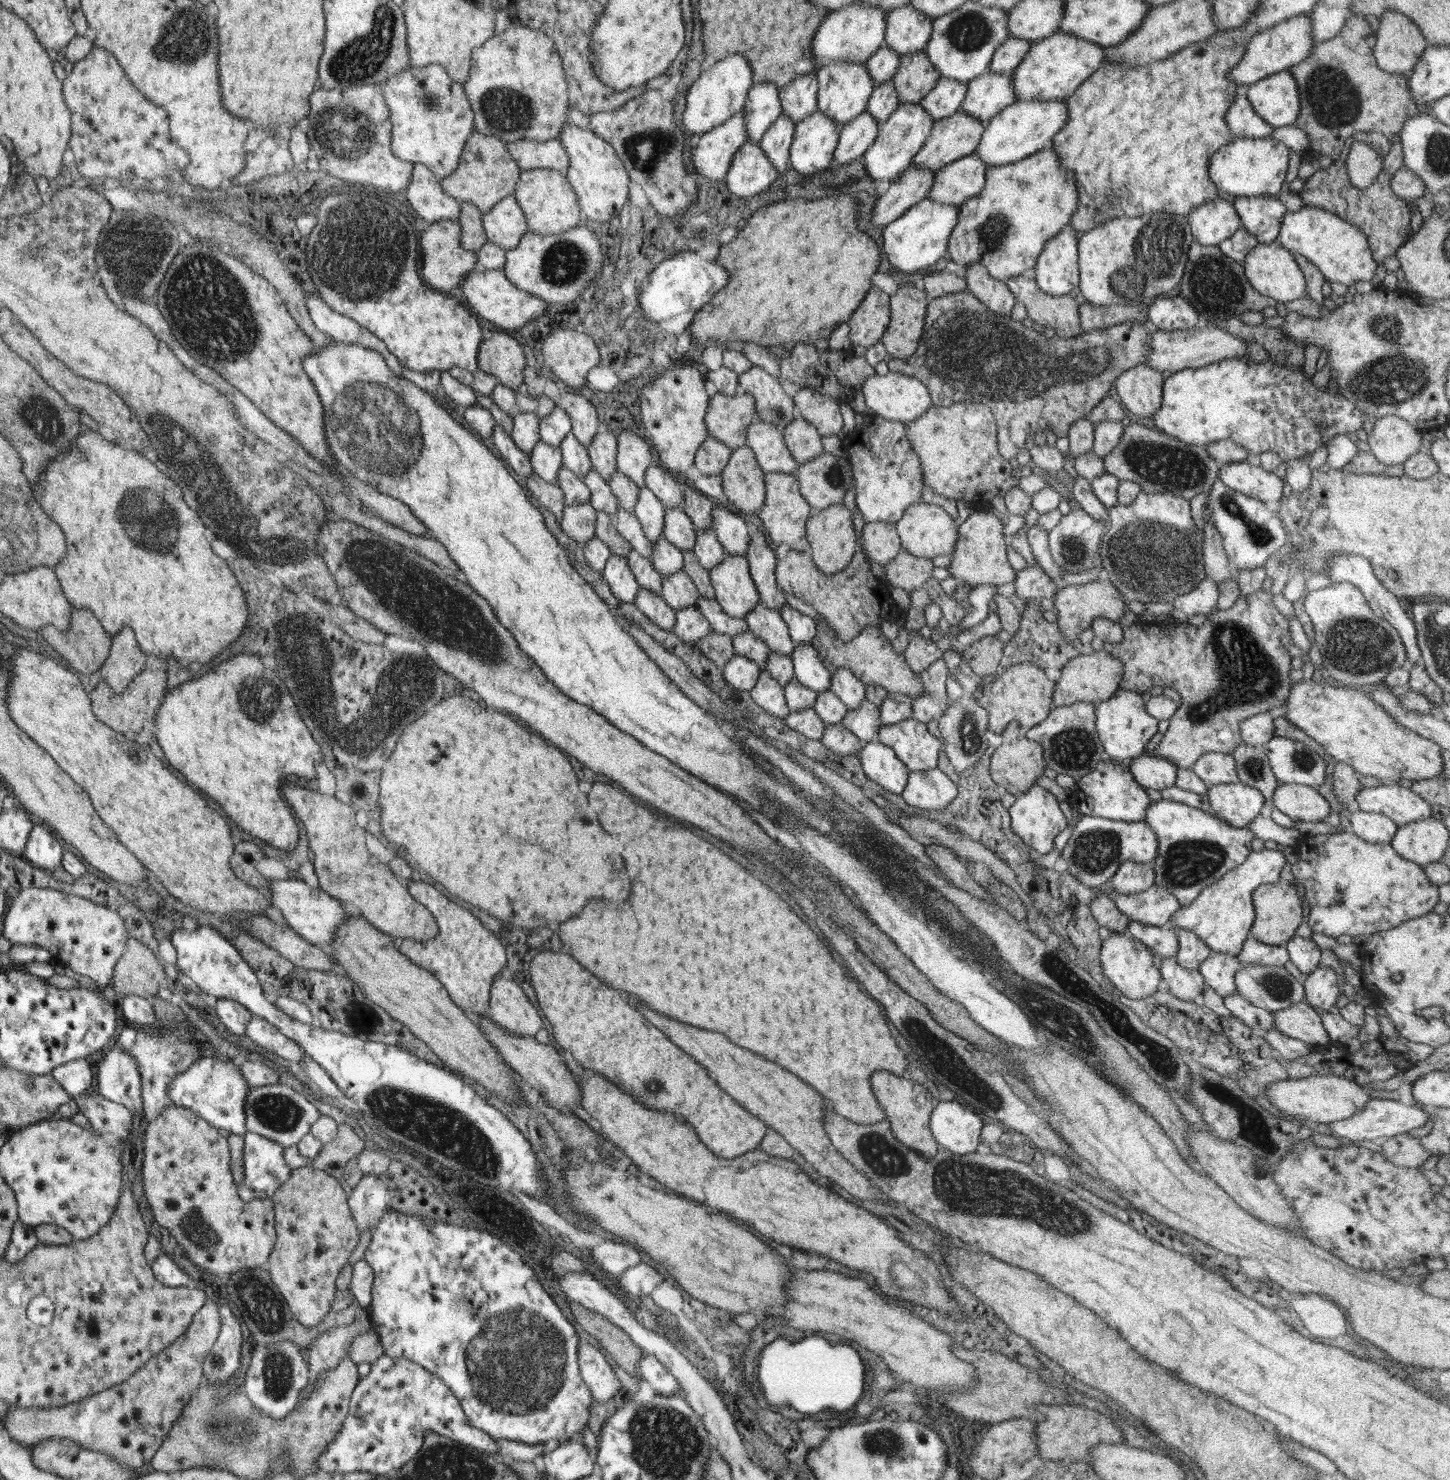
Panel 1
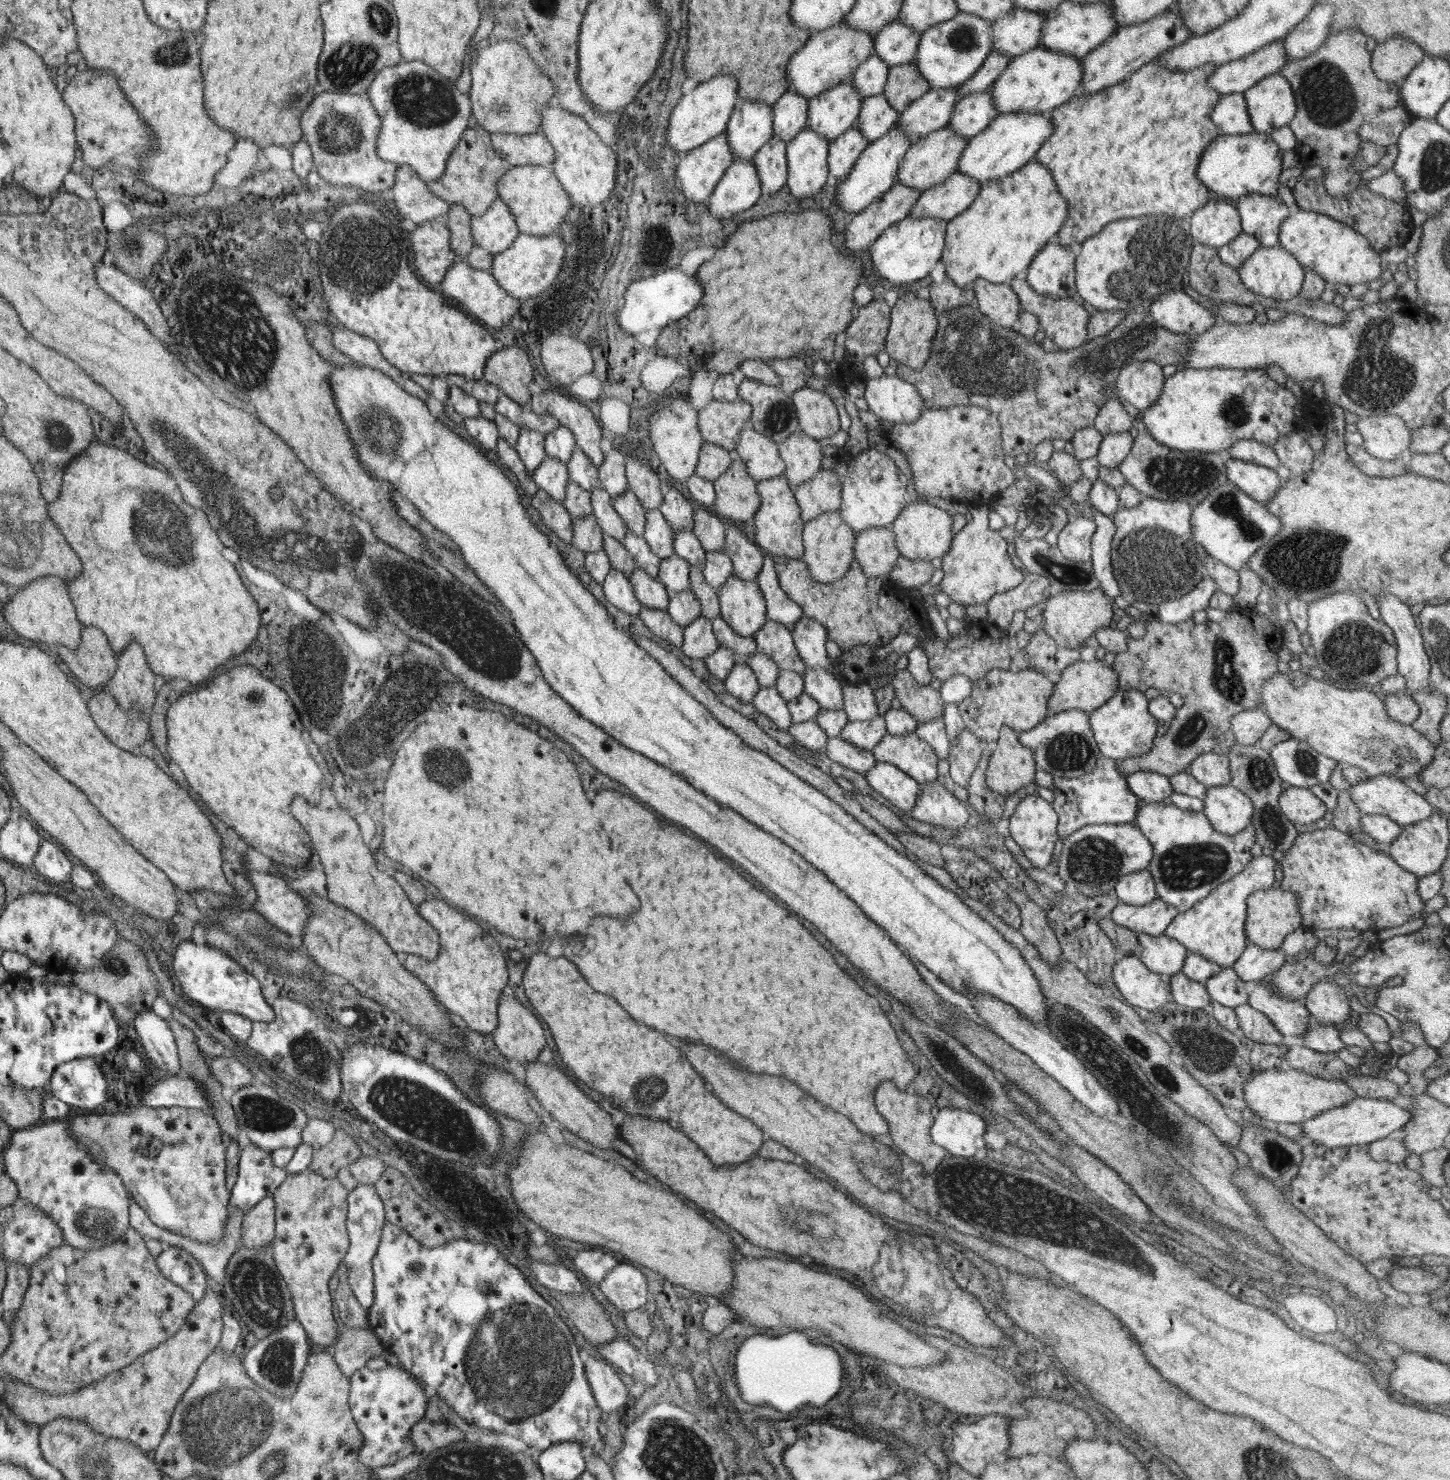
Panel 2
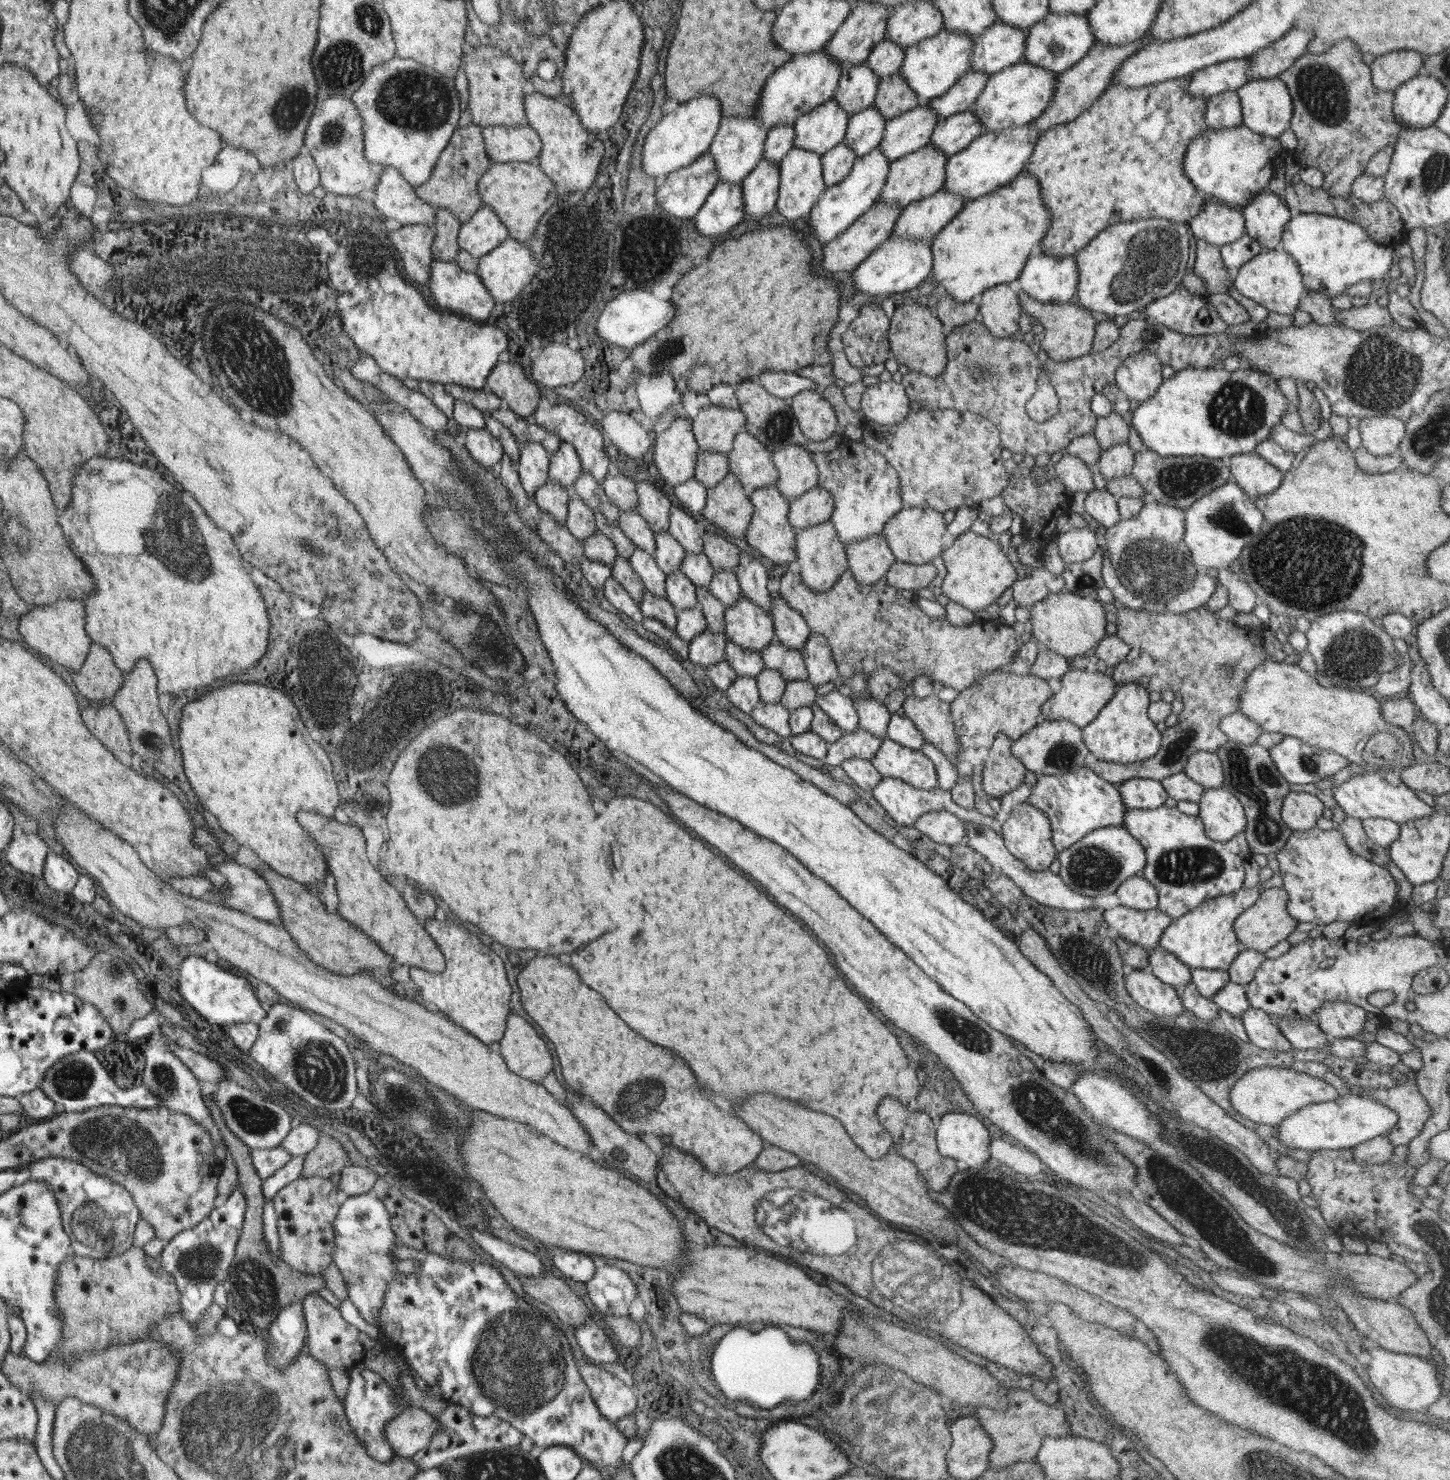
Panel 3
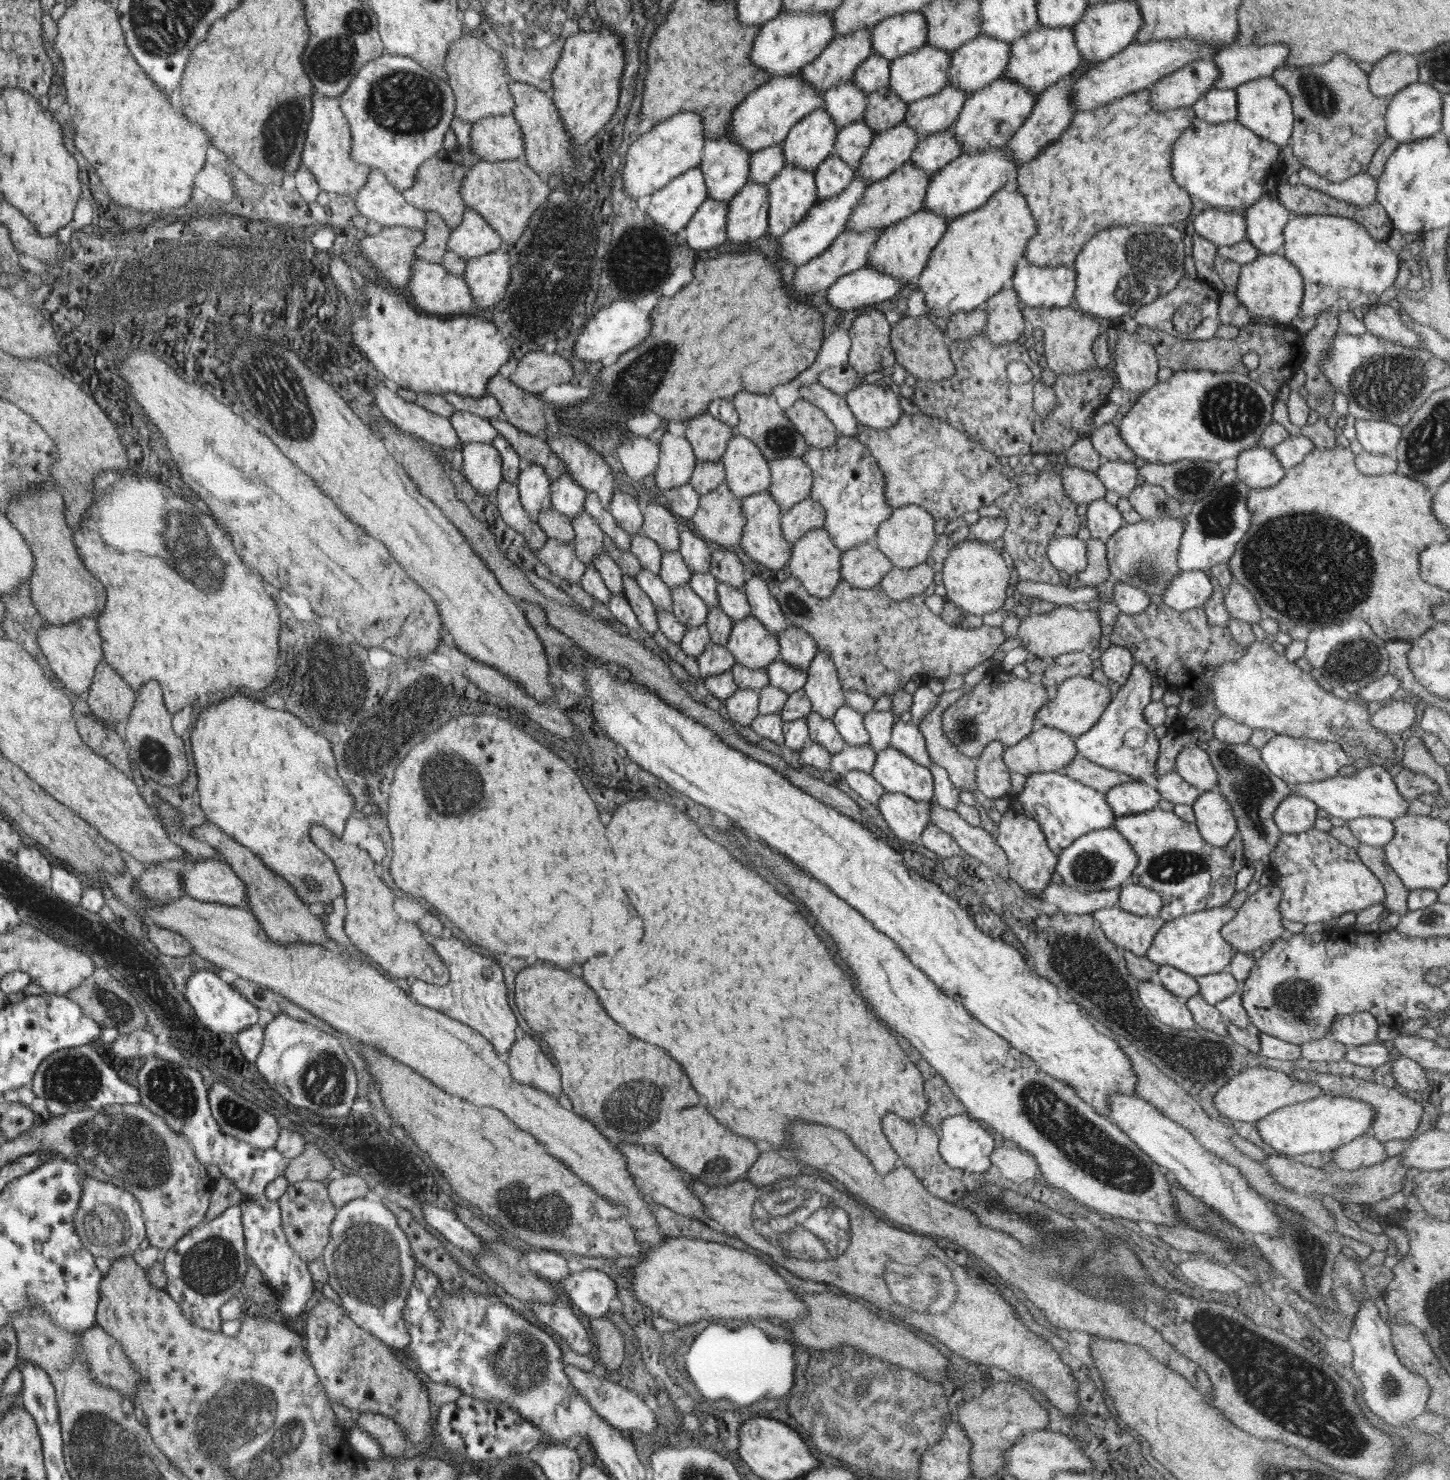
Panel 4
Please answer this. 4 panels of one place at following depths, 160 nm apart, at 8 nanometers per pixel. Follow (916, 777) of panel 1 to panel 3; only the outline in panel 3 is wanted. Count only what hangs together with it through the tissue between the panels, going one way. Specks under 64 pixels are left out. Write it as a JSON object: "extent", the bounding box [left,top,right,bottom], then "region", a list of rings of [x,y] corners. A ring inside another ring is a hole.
{"extent":[913,810,967,850],"region":[[[934,810],[934,812],[928,812],[924,816],[920,816],[918,820],[913,824],[922,834],[925,834],[929,839],[932,839],[935,843],[940,845],[948,845],[955,850],[958,847],[958,844],[964,843],[967,836],[967,824],[965,821],[962,821],[954,814],[950,814],[948,810]]]}

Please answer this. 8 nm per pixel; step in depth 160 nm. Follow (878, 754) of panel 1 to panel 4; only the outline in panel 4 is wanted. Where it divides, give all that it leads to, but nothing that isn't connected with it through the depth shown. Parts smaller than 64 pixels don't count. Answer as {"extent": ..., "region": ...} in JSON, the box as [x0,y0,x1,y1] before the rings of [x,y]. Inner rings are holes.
{"extent":[877,791,934,842],"region":[[[883,791],[877,808],[899,839],[914,842],[930,822],[934,798],[917,801],[907,794]]]}

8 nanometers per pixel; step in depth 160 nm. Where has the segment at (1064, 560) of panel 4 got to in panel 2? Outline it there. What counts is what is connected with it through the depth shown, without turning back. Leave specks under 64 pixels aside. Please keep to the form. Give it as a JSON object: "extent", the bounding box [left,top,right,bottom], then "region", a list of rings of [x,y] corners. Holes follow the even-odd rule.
{"extent":[1056,514,1096,561],"region":[[[1072,514],[1058,536],[1056,547],[1070,561],[1091,561],[1092,536],[1096,528],[1095,522],[1090,518]]]}

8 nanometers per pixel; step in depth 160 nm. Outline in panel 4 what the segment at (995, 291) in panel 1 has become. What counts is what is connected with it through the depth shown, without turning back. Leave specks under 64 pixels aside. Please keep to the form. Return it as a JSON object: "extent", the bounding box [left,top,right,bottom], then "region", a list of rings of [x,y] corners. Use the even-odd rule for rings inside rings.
{"extent":[984,286,1025,345],"region":[[[1006,286],[993,294],[984,305],[987,313],[984,334],[993,345],[1003,345],[1020,339],[1025,326],[1017,292]]]}

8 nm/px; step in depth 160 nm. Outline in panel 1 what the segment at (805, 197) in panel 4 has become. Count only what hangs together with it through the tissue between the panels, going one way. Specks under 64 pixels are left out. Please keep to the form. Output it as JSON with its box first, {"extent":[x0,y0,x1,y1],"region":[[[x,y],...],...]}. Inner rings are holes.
{"extent":[789,112,840,174],"region":[[[814,112],[795,124],[789,159],[800,174],[826,172],[834,164],[840,128],[832,118]]]}

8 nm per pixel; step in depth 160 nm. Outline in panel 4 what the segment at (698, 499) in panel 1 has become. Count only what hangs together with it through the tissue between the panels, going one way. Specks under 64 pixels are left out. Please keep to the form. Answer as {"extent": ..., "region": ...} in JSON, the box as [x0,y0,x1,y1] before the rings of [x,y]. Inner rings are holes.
{"extent":[709,549,747,590],"region":[[[726,549],[712,552],[712,562],[709,572],[714,575],[718,583],[728,583],[738,590],[743,590],[747,574],[740,558],[734,552]]]}

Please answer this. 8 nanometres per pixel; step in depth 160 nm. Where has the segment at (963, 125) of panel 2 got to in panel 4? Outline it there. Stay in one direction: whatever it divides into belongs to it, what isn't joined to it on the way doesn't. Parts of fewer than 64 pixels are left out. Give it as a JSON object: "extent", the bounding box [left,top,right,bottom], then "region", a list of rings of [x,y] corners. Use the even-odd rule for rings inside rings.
{"extent":[910,129,963,175],"region":[[[948,129],[920,139],[917,147],[912,151],[910,161],[928,171],[929,175],[934,174],[963,152],[963,146],[956,137],[952,129]]]}

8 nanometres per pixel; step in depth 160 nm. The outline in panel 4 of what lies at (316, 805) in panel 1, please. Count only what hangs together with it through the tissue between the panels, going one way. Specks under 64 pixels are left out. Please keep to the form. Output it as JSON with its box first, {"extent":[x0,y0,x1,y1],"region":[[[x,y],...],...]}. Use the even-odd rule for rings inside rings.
{"extent":[310,825,450,986],"region":[[[314,825],[310,830],[311,838],[315,842],[315,846],[324,851],[331,857],[335,863],[335,869],[339,873],[339,877],[343,881],[344,900],[346,906],[346,917],[344,918],[344,930],[351,942],[361,950],[366,952],[370,956],[371,964],[377,966],[386,976],[392,979],[404,978],[408,980],[411,976],[413,979],[422,979],[424,982],[432,983],[435,985],[444,986],[450,981],[450,971],[447,965],[443,962],[440,954],[438,954],[435,948],[432,948],[424,934],[420,932],[420,928],[416,923],[405,921],[398,915],[396,908],[394,908],[394,894],[392,890],[374,874],[374,862],[372,858],[368,856],[366,850],[358,848],[358,846],[352,844],[346,844],[346,841],[340,838],[338,834],[335,834],[331,830],[328,830],[325,826]]]}

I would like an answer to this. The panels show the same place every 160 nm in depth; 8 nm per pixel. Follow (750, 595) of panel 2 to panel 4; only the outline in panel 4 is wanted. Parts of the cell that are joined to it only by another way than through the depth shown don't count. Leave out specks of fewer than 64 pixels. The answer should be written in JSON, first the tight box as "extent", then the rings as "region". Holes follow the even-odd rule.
{"extent":[725,614,780,670],"region":[[[752,614],[733,621],[725,646],[734,655],[735,662],[750,670],[767,669],[780,652],[777,636]]]}

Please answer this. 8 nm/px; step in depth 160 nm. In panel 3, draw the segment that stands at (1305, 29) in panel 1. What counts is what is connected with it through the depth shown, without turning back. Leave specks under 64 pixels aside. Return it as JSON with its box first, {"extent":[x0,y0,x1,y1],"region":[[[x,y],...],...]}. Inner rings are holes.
{"extent":[1186,59,1250,97],"region":[[[1237,59],[1222,62],[1204,69],[1194,70],[1189,76],[1186,92],[1190,96],[1210,97],[1226,91],[1238,91],[1250,81],[1250,60]]]}

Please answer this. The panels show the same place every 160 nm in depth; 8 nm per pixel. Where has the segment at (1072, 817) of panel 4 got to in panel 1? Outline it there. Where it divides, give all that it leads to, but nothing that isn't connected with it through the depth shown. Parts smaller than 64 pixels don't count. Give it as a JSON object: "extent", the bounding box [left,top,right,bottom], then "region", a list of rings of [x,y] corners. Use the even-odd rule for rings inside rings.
{"extent":[1068,757,1151,822],"region":[[[1109,757],[1102,759],[1090,774],[1081,778],[1076,793],[1071,795],[1068,801],[1076,807],[1081,816],[1096,816],[1122,822],[1144,821],[1146,810],[1151,803],[1144,787],[1133,777],[1128,763]]]}

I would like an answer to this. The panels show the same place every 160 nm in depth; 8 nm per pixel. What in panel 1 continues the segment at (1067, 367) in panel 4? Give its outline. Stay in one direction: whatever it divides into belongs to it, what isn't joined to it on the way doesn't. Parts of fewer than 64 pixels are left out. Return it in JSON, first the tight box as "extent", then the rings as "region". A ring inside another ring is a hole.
{"extent":[1006,271,1080,337],"region":[[[1033,271],[1006,280],[1010,292],[1024,304],[1030,318],[1043,327],[1057,332],[1057,337],[1080,336],[1079,304],[1068,295],[1046,294],[1035,281]]]}

